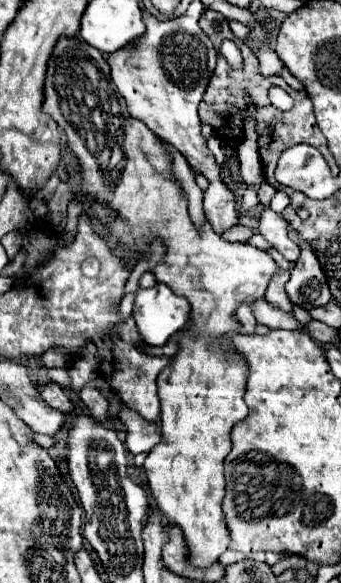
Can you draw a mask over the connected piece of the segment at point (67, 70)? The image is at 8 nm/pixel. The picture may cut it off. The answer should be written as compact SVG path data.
M59 37L53 47L53 53L47 63L47 75L43 83L43 113L53 117L57 125L65 131L71 151L79 159L83 173L83 199L89 207L93 219L103 219L103 237L113 237L125 247L135 249L139 255L135 261L145 259L149 245L155 239L161 239L165 245L165 257L151 269L159 283L165 283L173 289L175 295L181 295L189 301L191 313L189 323L181 331L179 351L173 355L169 367L165 367L157 377L157 395L161 401L161 441L155 445L147 459L145 471L157 507L163 511L165 521L175 523L183 529L183 535L189 545L189 561L195 567L213 565L221 553L227 549L229 529L225 515L221 511L221 501L225 495L223 479L223 461L231 451L229 433L233 425L247 417L247 405L243 401L247 385L247 361L235 351L231 335L239 333L241 323L235 317L235 311L241 303L253 303L265 295L267 283L279 267L269 253L249 245L249 243L229 243L217 235L209 221L197 227L187 213L187 197L175 175L171 171L171 157L159 137L155 137L141 121L135 121L127 113L127 105L119 91L115 89L109 77L109 65L97 49L91 49L87 43L79 43L73 37Z

